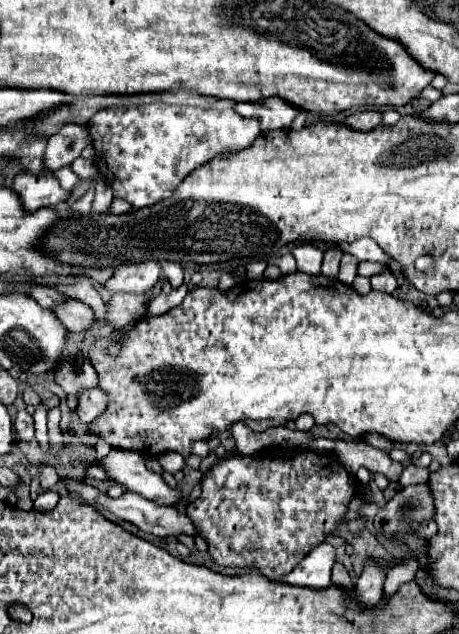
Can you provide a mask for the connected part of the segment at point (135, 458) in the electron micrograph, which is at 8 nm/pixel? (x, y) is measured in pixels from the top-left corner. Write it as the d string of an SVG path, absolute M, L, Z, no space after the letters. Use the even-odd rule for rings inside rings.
M112 450L96 464L102 466L114 482L152 500L154 504L174 504L178 498L182 498L178 490L168 488L160 474L150 472L144 466L144 456L134 450Z

